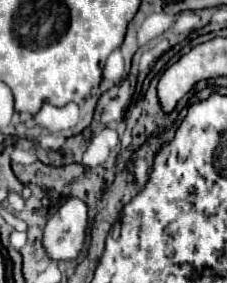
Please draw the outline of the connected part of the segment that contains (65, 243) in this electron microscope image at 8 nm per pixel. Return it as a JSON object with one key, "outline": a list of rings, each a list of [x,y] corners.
{"outline":[[[67,199],[47,221],[43,245],[55,261],[75,259],[83,247],[87,231],[87,205],[79,199]]]}

